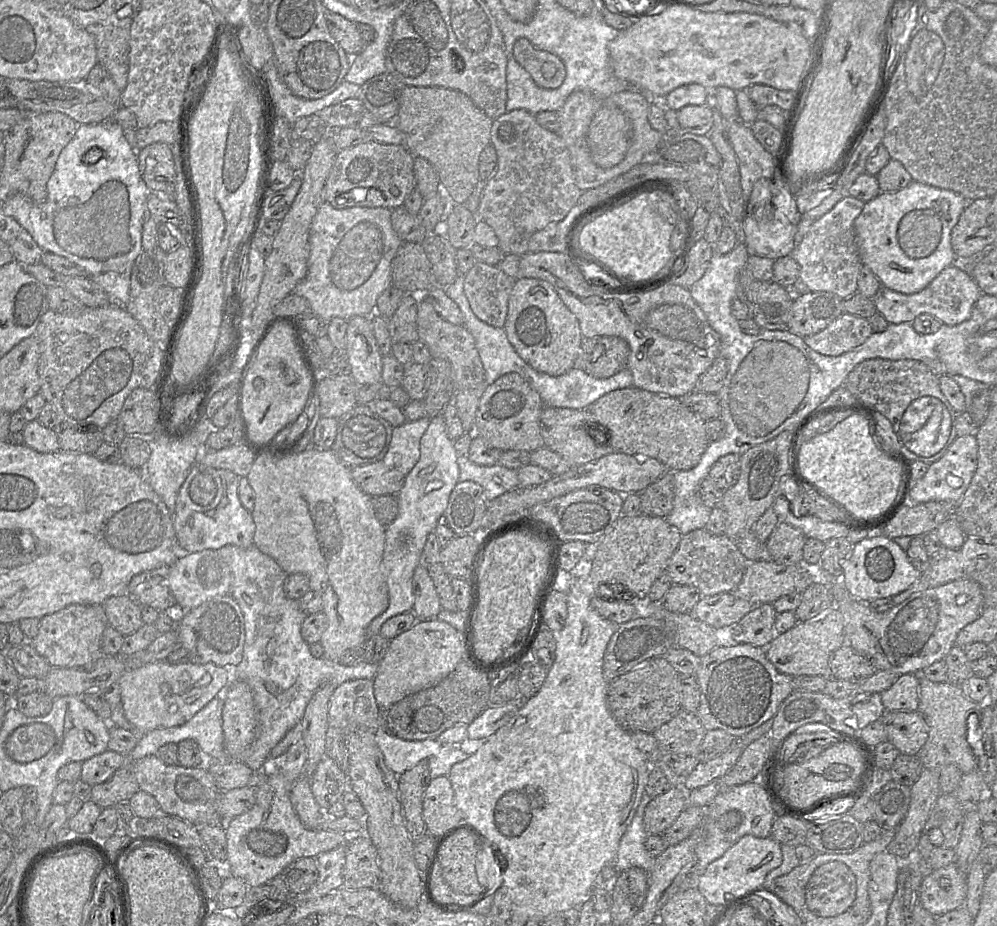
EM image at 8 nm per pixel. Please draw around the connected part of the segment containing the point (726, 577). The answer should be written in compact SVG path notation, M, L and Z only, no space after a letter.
M705 528L682 535L670 558L665 573L673 585L696 587L702 596L732 592L740 583L749 561L741 553L736 541L725 534L711 534Z

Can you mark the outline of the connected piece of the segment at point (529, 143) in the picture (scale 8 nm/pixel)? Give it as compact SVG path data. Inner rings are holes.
M516 109L493 119L490 144L498 156L497 171L485 184L477 217L493 228L499 239L498 247L505 254L522 255L528 252L531 235L550 222L562 220L578 203L582 190L576 184L570 152L564 140L556 132L540 126L535 114L525 109Z

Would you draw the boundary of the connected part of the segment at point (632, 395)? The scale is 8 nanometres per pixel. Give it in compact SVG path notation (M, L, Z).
M635 386L609 392L583 409L587 409L587 420L591 422L588 428L594 426L595 434L599 433L600 436L604 436L603 441L593 439L598 448L601 448L609 437L606 445L610 445L613 452L655 458L666 465L670 471L694 468L711 442L706 431L705 420L686 406L680 398L653 393Z

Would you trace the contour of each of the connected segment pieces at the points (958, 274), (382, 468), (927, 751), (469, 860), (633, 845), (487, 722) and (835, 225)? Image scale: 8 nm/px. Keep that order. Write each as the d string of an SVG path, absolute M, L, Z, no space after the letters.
M955 262L945 268L927 287L919 292L904 294L881 285L872 299L877 312L882 314L891 324L913 322L918 315L928 313L942 324L956 325L971 316L972 309L981 294L980 288L970 272Z
M384 462L350 467L350 472L358 488L371 497L380 495L397 496L405 479L405 475Z
M926 678L920 680L920 703L918 711L924 717L929 735L918 756L923 768L941 769L954 764L963 774L977 768L976 757L966 740L966 718L978 711L979 705L968 699L960 685L949 681L933 682Z
M466 830L458 831L442 845L437 863L441 864L443 877L455 892L477 895L484 890L484 875L476 871L476 856L476 838Z
M644 791L636 813L620 840L614 859L614 868L617 872L631 867L639 867L646 872L651 872L653 869L655 857L645 848L648 833L644 827L644 811L651 799L653 798Z
M519 696L501 706L489 704L485 711L468 725L468 738L489 738L516 715L524 700Z
M845 193L845 196L831 210L812 223L800 243L794 246L789 255L799 264L799 278L807 285L809 291L828 291L843 299L857 293L858 278L863 263L856 242L854 222L861 214L864 205L865 202Z

